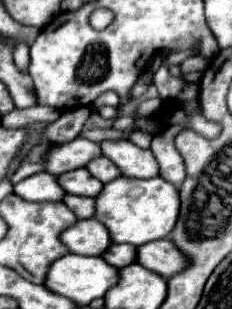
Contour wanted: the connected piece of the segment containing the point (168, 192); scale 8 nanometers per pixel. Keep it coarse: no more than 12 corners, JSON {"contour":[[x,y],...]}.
{"contour":[[120,177],[96,197],[114,243],[172,233],[178,189],[162,177]]}

